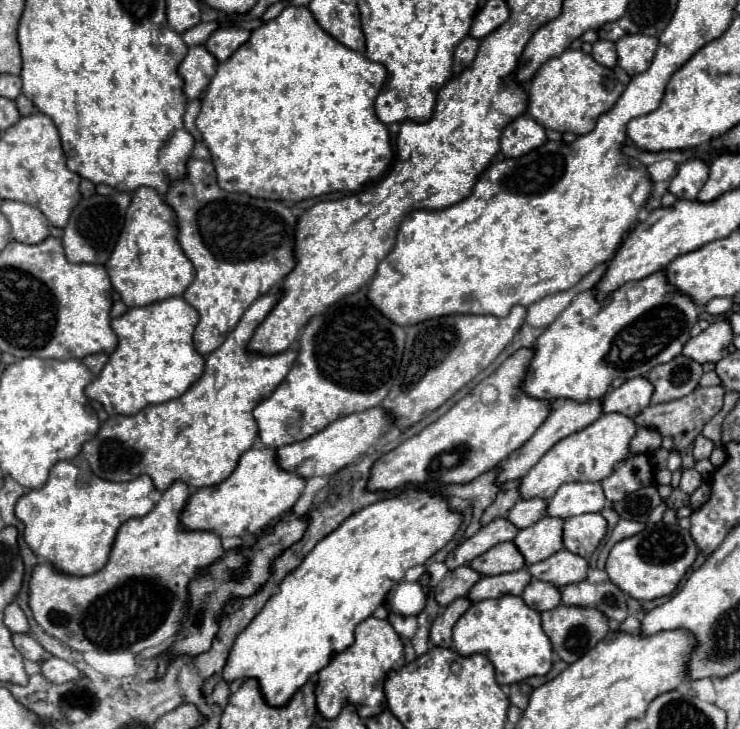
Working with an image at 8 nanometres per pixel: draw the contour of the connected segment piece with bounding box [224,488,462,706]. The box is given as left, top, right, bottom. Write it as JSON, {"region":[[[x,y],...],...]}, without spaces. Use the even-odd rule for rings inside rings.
{"region":[[[408,488],[402,494],[378,500],[352,514],[310,550],[302,564],[282,580],[278,592],[266,602],[260,614],[236,638],[224,668],[224,680],[256,678],[260,680],[260,690],[266,702],[272,706],[284,706],[292,694],[312,678],[312,674],[330,662],[332,654],[346,650],[354,642],[356,624],[372,616],[394,584],[404,580],[406,570],[416,564],[426,564],[432,554],[452,540],[460,524],[462,512],[450,506],[448,496],[420,488]]]}

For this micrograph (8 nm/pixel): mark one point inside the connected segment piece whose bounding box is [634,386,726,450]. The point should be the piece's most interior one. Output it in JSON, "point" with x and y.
{"point":[684,419]}

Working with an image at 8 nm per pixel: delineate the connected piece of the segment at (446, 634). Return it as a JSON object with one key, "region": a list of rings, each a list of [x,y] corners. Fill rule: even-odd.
{"region":[[[456,598],[452,604],[444,608],[444,612],[434,620],[430,628],[430,640],[436,646],[442,648],[452,648],[452,628],[458,622],[458,618],[468,610],[472,602],[468,598]]]}

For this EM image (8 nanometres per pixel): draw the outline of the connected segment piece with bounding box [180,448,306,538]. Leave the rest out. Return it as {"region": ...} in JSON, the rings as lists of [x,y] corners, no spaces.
{"region":[[[250,448],[240,456],[236,470],[224,482],[190,494],[180,514],[180,528],[214,532],[220,538],[246,538],[286,514],[304,492],[304,484],[304,478],[286,472],[276,464],[272,448]]]}

